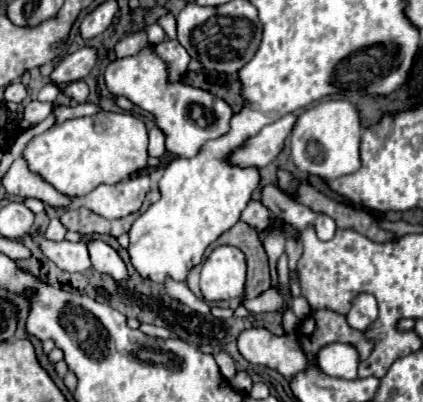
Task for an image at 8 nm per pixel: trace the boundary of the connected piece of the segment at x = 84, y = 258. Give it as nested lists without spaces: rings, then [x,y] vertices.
[[[36,231],[32,239],[38,243],[42,253],[54,261],[60,269],[68,273],[82,273],[90,267],[90,257],[86,243],[70,243],[70,241],[50,241],[44,233]]]

